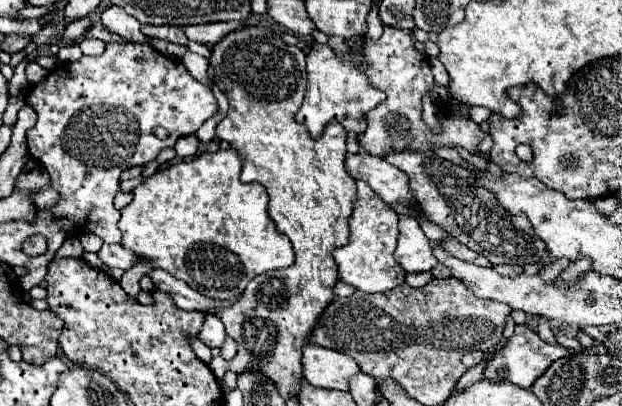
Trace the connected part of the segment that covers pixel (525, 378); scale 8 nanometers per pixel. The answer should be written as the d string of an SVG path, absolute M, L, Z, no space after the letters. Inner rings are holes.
M515 325L515 333L509 339L509 345L505 349L501 349L489 363L487 369L483 371L483 379L487 381L509 381L513 385L519 385L523 389L531 389L533 383L547 371L547 367L561 359L561 357L569 357L569 355L579 355L581 352L574 349L567 349L563 345L547 345L545 341L539 339L539 335L529 329L527 325Z

